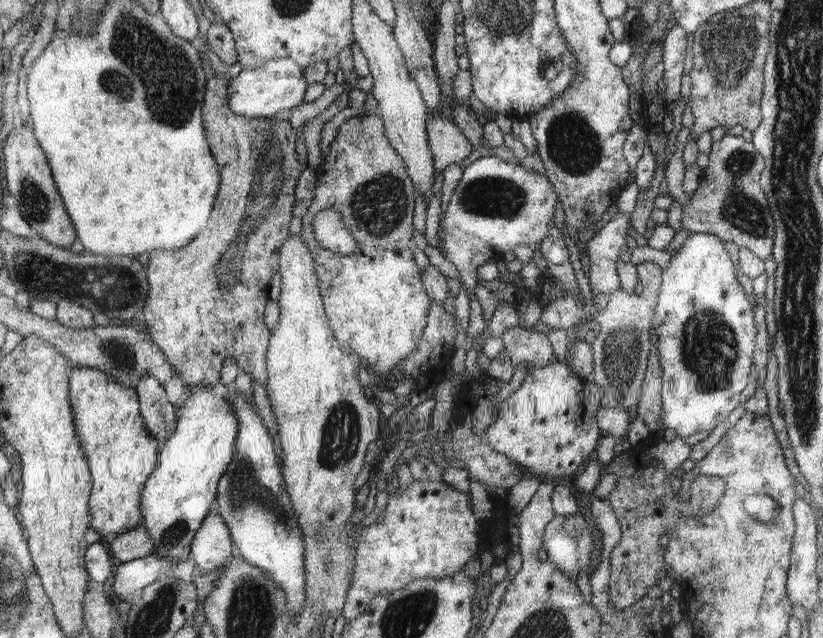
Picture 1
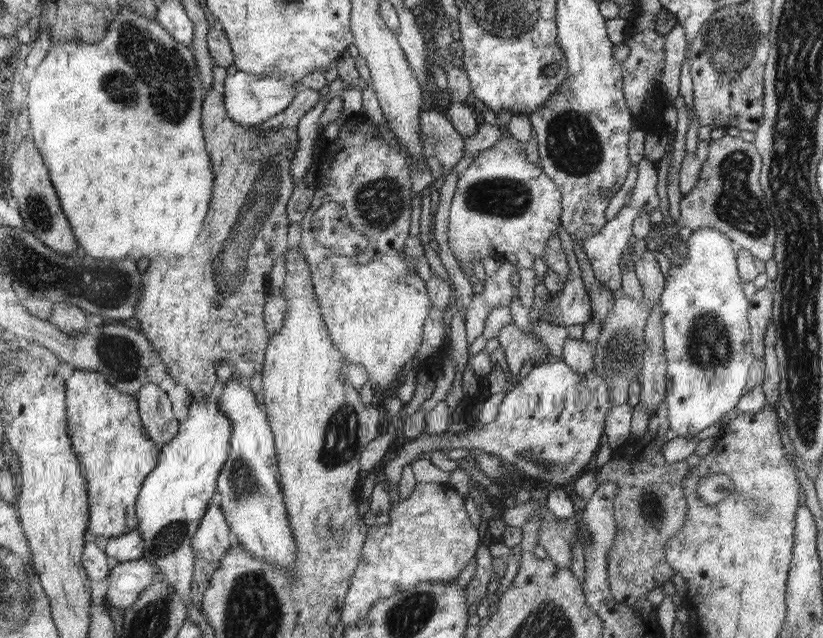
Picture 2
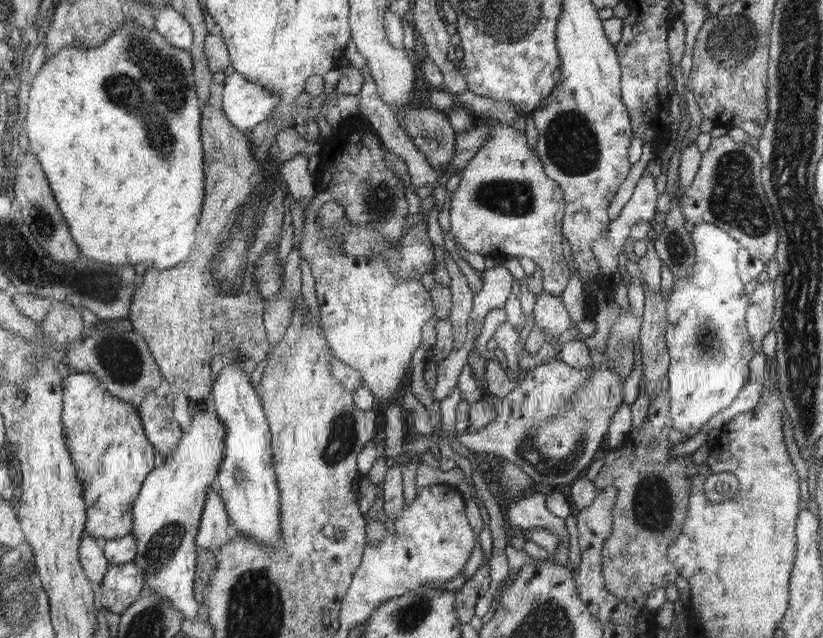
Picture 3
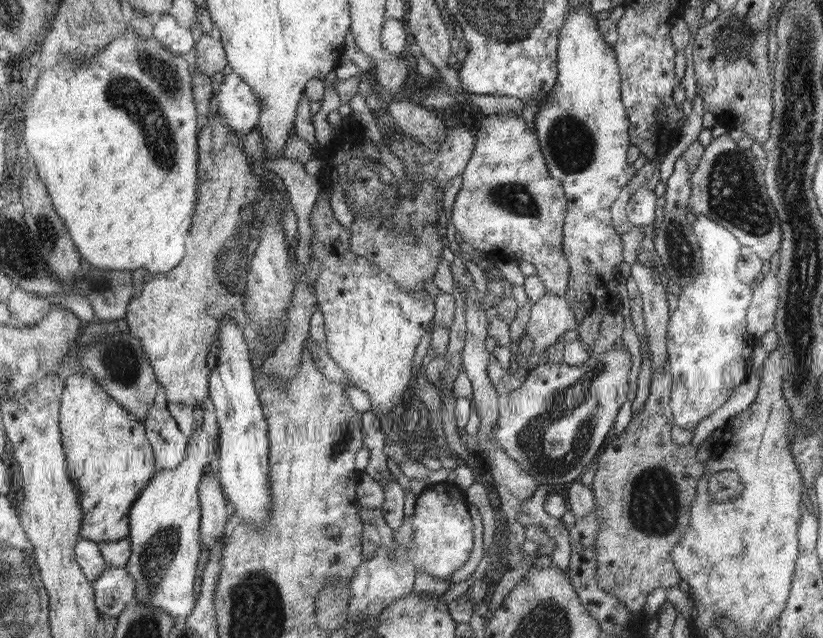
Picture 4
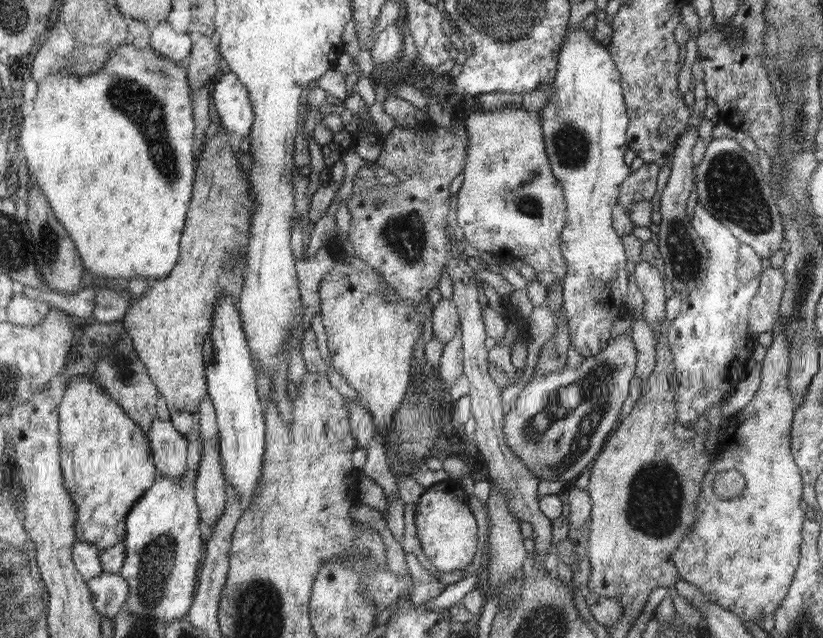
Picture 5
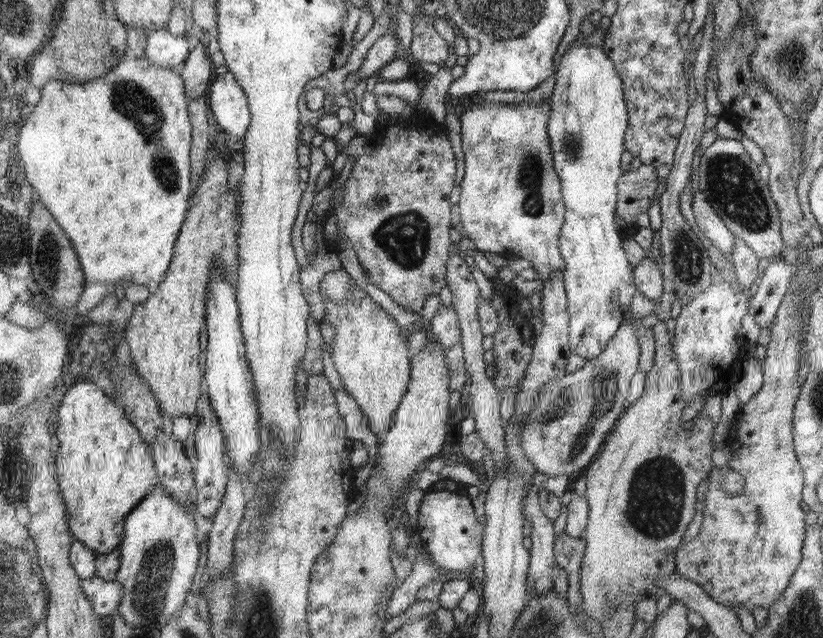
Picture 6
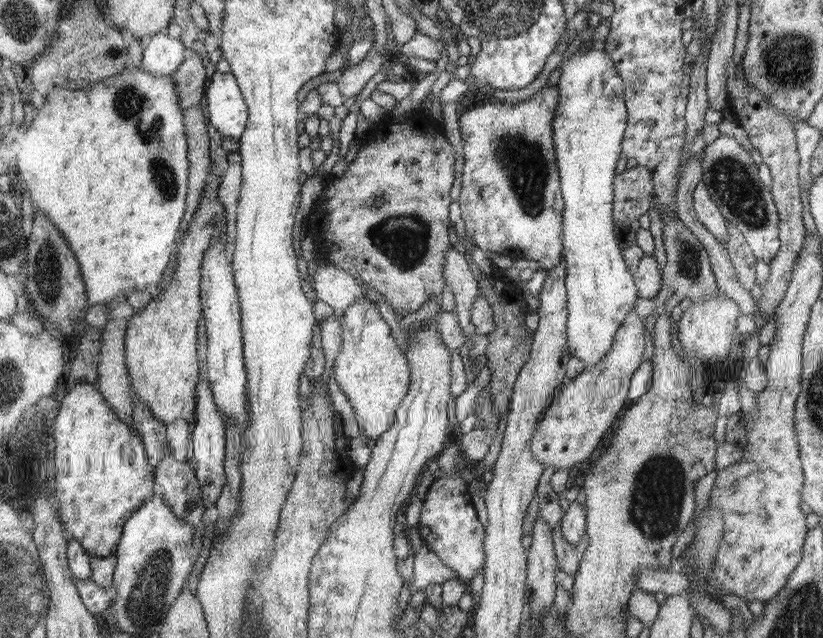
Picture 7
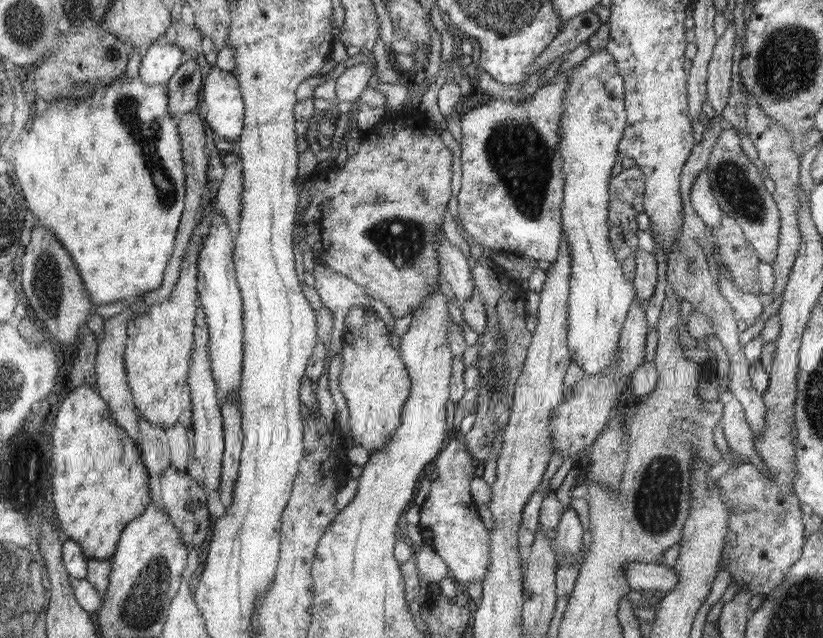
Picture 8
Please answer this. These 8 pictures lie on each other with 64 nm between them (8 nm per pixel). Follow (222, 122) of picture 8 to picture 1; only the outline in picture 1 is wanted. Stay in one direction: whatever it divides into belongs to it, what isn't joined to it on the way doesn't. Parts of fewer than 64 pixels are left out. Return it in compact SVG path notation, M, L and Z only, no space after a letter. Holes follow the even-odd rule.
M292 57L270 59L254 69L242 68L237 76L228 79L228 105L234 113L248 119L272 119L280 113L289 113L291 108L298 106L304 100L308 85L304 78L304 68Z

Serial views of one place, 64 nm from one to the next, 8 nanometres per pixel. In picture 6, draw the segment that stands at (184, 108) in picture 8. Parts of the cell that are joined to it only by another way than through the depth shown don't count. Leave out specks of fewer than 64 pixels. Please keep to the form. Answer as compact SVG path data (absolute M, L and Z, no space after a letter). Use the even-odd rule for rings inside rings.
M200 41L189 52L185 60L184 69L180 73L180 77L184 78L184 95L188 100L206 94L213 80L211 55L208 55L204 45Z

